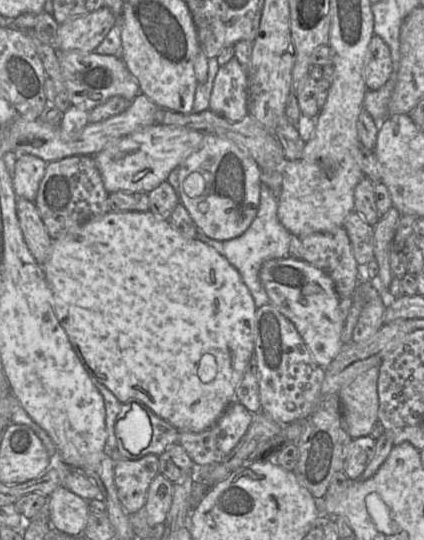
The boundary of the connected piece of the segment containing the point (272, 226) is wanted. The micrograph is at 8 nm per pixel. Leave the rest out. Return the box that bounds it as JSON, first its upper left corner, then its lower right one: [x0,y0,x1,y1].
[197,184,290,308]

